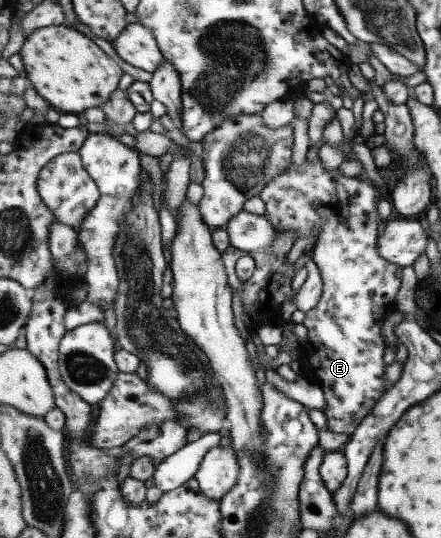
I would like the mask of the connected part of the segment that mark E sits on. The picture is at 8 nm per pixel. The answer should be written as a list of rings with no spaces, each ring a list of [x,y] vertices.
[[[319,151],[313,153],[317,163],[307,161],[299,167],[294,165],[289,171],[282,171],[277,179],[266,184],[260,196],[267,206],[266,216],[277,230],[293,230],[301,238],[306,238],[313,235],[315,225],[320,226],[310,257],[321,270],[324,293],[319,305],[306,313],[303,325],[307,327],[308,337],[303,342],[303,347],[313,352],[309,362],[320,379],[319,386],[327,398],[323,410],[328,419],[328,429],[351,437],[391,387],[391,383],[385,385],[385,341],[381,335],[381,325],[393,311],[397,311],[393,303],[401,289],[403,268],[387,261],[378,252],[382,219],[377,206],[383,197],[390,198],[390,189],[380,189],[365,177],[345,177],[335,166],[334,169],[327,170],[319,157]]]

